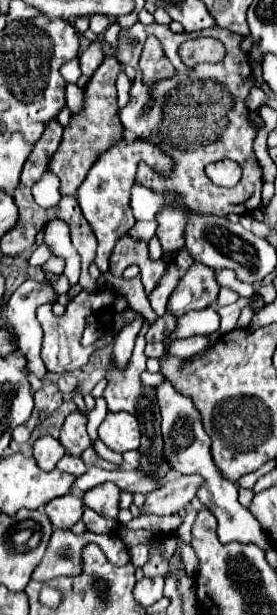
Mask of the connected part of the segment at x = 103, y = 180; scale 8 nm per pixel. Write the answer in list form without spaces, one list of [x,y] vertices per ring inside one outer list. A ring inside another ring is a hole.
[[[120,139],[98,157],[98,161],[90,167],[90,173],[86,175],[84,183],[78,189],[80,209],[86,217],[86,221],[90,223],[92,231],[98,237],[96,265],[102,273],[108,271],[108,257],[110,257],[116,241],[120,239],[118,229],[126,231],[128,227],[134,227],[134,223],[136,223],[136,219],[132,217],[132,209],[130,209],[130,189],[134,185],[134,171],[136,171],[138,161],[142,161],[142,157],[146,157],[146,165],[150,169],[154,169],[154,173],[164,173],[158,169],[158,157],[150,157],[150,155],[166,157],[166,175],[170,177],[170,173],[174,171],[174,161],[166,155],[164,149],[160,149],[160,145],[154,145],[152,141],[146,141],[146,139],[132,139],[132,141]]]

